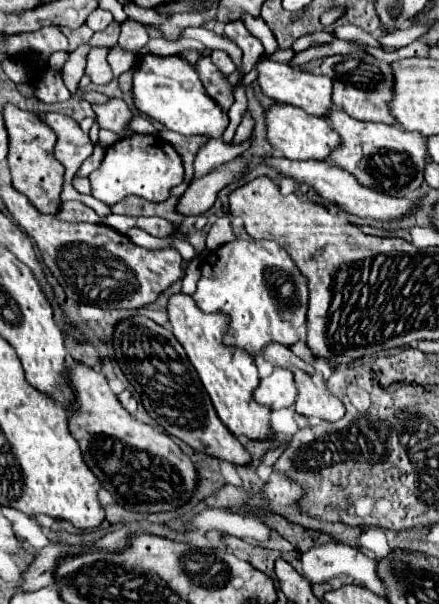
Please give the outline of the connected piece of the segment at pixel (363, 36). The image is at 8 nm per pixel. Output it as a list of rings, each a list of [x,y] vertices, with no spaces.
[[[340,25],[340,27],[334,27],[332,29],[332,35],[336,39],[344,39],[344,41],[358,41],[358,43],[364,43],[364,45],[378,45],[378,41],[366,33],[364,29],[356,27],[356,25]]]

